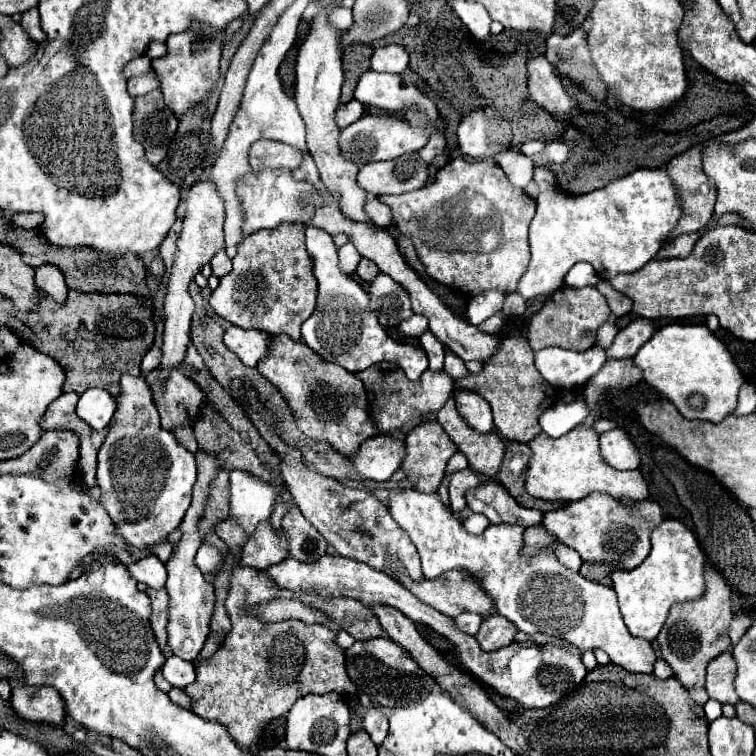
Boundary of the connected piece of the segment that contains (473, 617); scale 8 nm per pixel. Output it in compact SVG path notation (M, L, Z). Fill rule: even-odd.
M463 612L463 614L459 614L459 616L455 618L457 628L459 628L461 632L465 632L465 634L477 634L481 622L483 622L483 618L481 618L479 614L469 614L469 612Z

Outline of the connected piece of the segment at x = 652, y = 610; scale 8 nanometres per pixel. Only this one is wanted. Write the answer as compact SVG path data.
M663 520L651 534L651 552L649 556L641 562L631 572L615 572L613 574L613 590L617 592L619 598L619 608L625 620L625 626L629 632L637 638L645 638L647 642L653 642L669 614L669 608L675 602L685 602L685 600L697 600L705 592L705 580L703 580L703 564L705 564L705 552L699 548L695 536L677 520Z

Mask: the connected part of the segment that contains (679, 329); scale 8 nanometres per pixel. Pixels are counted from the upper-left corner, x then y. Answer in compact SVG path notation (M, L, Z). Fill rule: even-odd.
M667 324L659 328L649 342L645 342L639 352L633 356L633 362L643 370L643 380L669 398L677 410L687 420L707 420L707 422L721 422L725 416L733 414L737 408L739 390L745 382L741 370L737 368L733 356L729 354L727 346L707 328L697 324Z

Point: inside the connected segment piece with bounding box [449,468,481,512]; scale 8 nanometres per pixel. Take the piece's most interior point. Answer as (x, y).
(461, 481)

